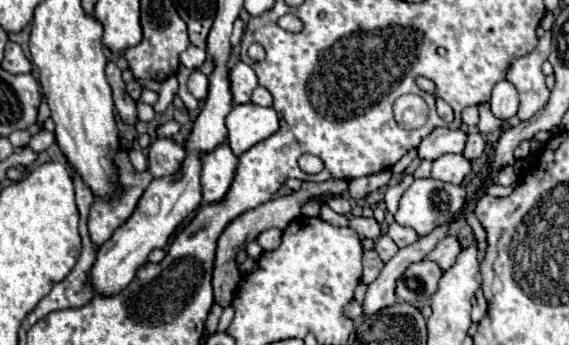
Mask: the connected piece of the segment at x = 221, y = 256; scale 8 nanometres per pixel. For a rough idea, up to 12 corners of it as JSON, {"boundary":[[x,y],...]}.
{"boundary":[[346,180],[304,182],[232,220],[218,238],[212,288],[238,288],[236,254],[268,228],[284,230],[312,196],[344,194]]}

